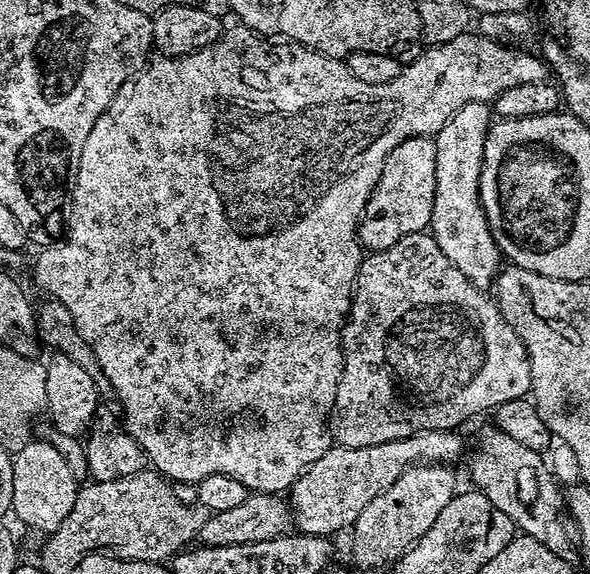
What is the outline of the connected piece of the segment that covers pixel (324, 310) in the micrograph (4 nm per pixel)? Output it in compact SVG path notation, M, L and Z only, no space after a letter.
M242 26L228 27L220 35L217 42L205 46L196 52L190 52L184 56L164 56L156 55L142 70L135 73L131 79L126 80L117 90L113 102L97 118L93 130L89 130L89 138L85 138L85 146L81 150L81 162L77 170L77 178L73 186L71 195L71 210L65 229L65 235L56 240L54 244L48 244L42 249L43 252L35 260L35 284L50 299L61 302L69 309L69 314L73 314L73 322L77 322L77 330L81 330L81 338L89 342L93 354L97 354L97 362L111 383L111 391L114 399L119 399L119 404L123 407L121 411L121 423L126 428L127 433L141 446L141 450L147 456L148 465L160 476L168 481L189 482L198 484L201 478L209 478L209 474L229 474L229 478L237 478L241 486L245 486L252 493L276 493L283 494L290 489L291 483L301 475L306 468L317 458L321 458L327 453L327 449L332 447L333 441L329 435L329 417L333 410L333 402L337 398L337 382L341 382L343 373L343 323L347 321L347 315L351 309L351 296L355 292L355 279L359 273L359 263L363 261L364 249L359 243L359 222L363 219L363 213L367 211L367 203L377 186L377 178L381 178L385 158L401 142L405 142L414 136L434 137L436 132L461 110L469 102L481 102L486 104L494 102L509 86L521 86L524 82L541 82L547 80L549 69L546 60L542 55L533 54L531 50L520 50L518 47L511 47L507 44L499 44L497 41L480 34L464 34L453 38L453 42L445 42L434 46L424 47L417 59L410 61L400 72L393 82L385 86L369 86L369 82L361 82L353 78L353 74L347 69L346 63L342 59L334 56L326 56L323 52L313 50L304 44L294 42L276 42L274 39L260 36L251 28Z

